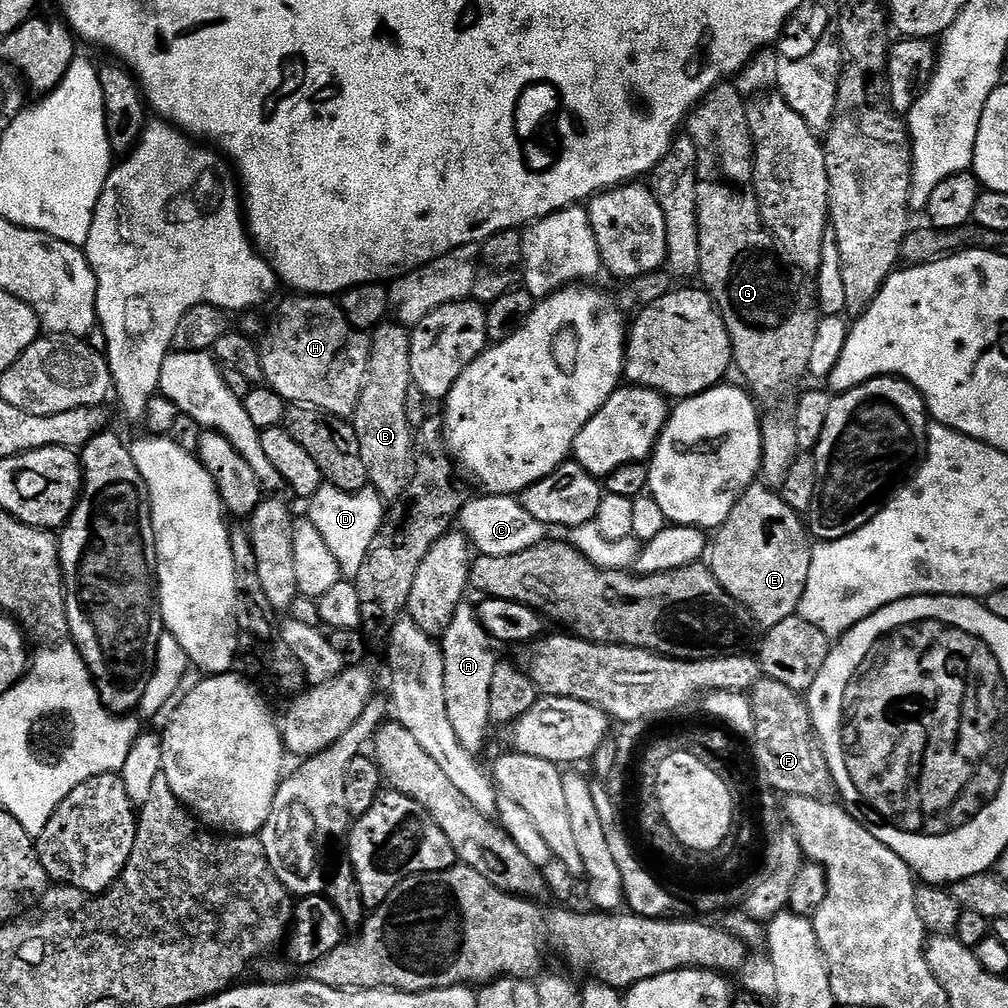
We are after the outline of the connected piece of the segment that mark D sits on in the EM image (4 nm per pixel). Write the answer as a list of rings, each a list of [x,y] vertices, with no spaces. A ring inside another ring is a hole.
[[[323,483],[315,494],[309,497],[307,519],[317,527],[319,534],[326,541],[326,546],[334,554],[340,566],[340,573],[345,579],[354,580],[365,562],[370,545],[384,524],[386,502],[371,486],[358,492],[338,490],[330,483]]]

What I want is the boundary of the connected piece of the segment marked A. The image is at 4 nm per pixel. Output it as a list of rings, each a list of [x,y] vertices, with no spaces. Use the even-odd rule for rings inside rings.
[[[471,603],[460,604],[454,619],[440,645],[444,658],[444,692],[446,693],[446,710],[459,744],[467,752],[478,754],[488,736],[492,723],[490,712],[490,685],[498,663],[494,652],[495,643],[489,633],[482,627],[479,613]]]

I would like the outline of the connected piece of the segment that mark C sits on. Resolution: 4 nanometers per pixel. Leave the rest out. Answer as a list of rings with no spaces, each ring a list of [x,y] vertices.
[[[480,494],[477,500],[469,499],[460,512],[458,524],[473,549],[481,556],[522,554],[522,550],[530,550],[543,544],[546,539],[546,525],[538,522],[538,518],[530,514],[530,510],[521,506],[515,495]]]

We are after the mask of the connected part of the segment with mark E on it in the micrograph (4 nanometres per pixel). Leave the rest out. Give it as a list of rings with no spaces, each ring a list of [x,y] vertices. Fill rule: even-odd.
[[[757,482],[744,491],[734,510],[730,510],[730,518],[711,537],[710,567],[737,605],[748,608],[758,623],[770,629],[797,615],[810,572],[808,540],[810,533],[801,513],[795,512],[779,491]]]

